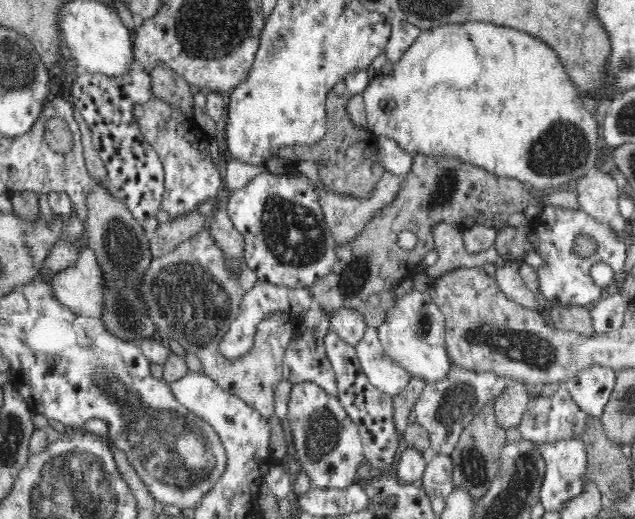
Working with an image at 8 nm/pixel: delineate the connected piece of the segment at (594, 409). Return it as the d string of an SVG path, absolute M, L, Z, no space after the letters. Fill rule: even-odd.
M593 365L585 367L582 375L572 376L563 385L584 414L600 418L604 414L616 380L616 370Z

